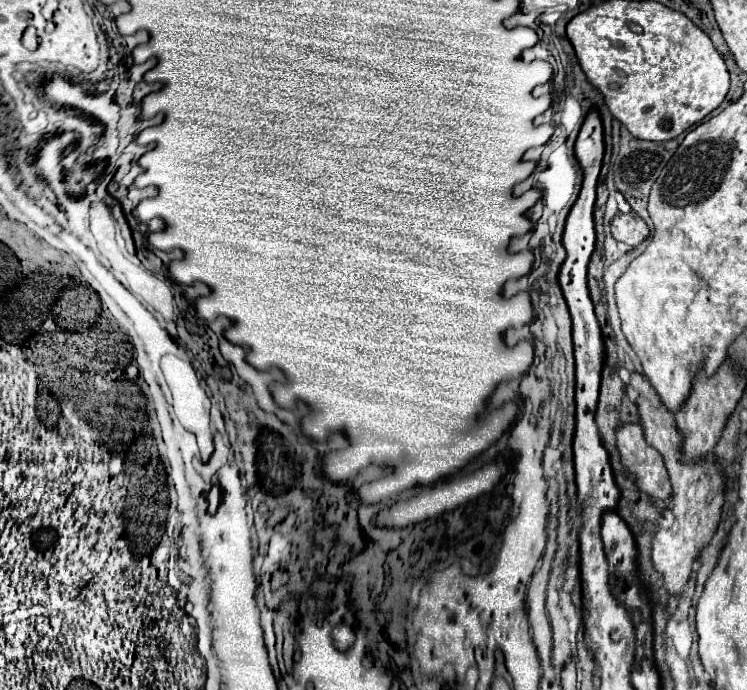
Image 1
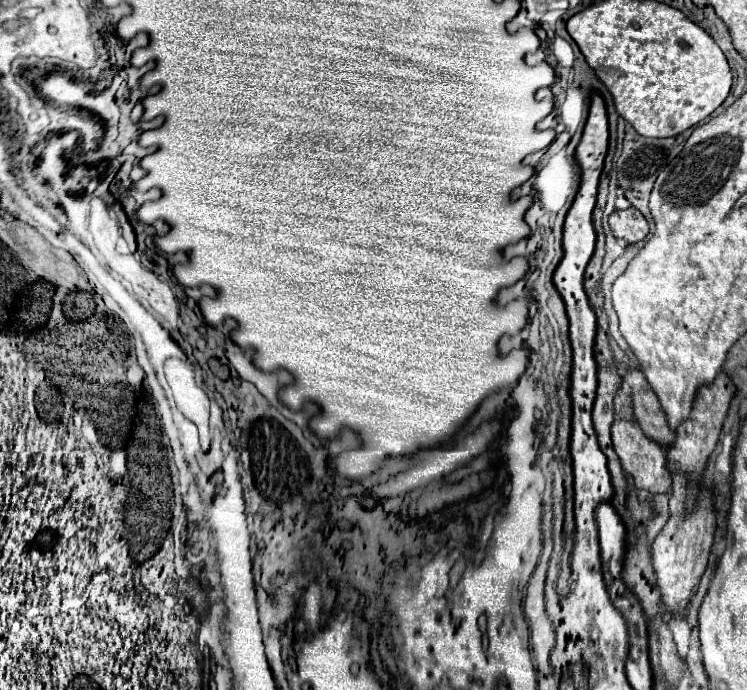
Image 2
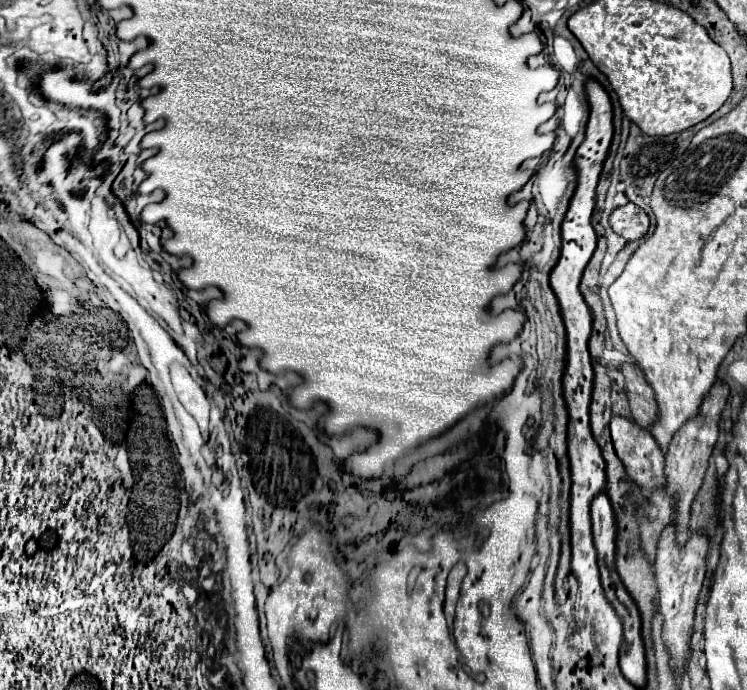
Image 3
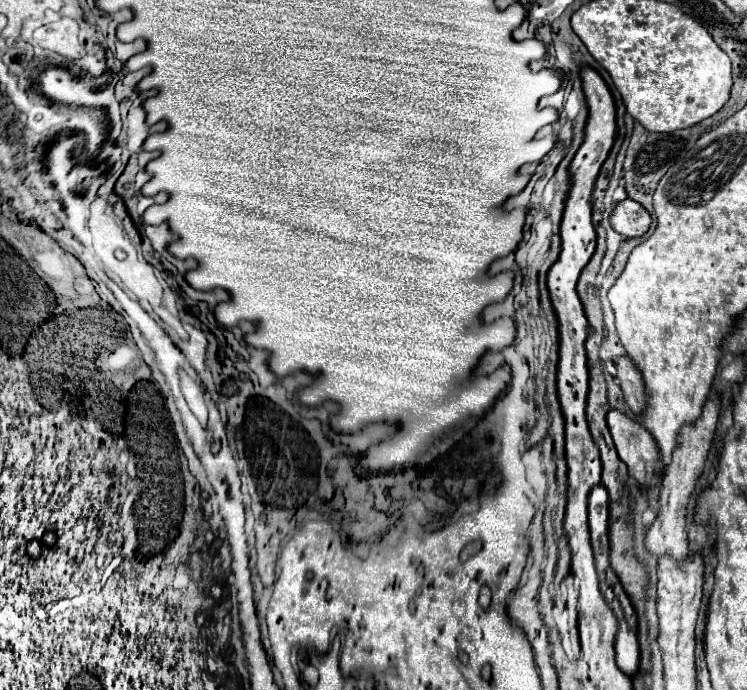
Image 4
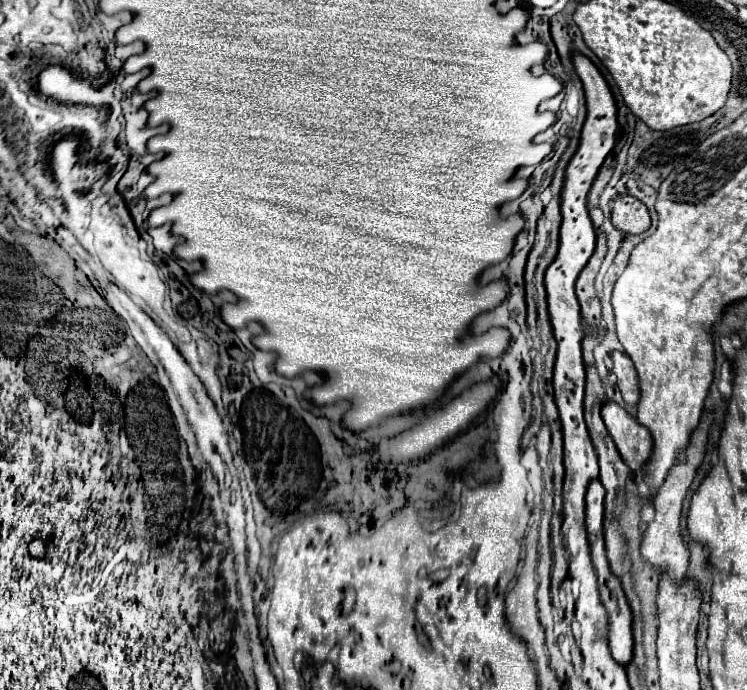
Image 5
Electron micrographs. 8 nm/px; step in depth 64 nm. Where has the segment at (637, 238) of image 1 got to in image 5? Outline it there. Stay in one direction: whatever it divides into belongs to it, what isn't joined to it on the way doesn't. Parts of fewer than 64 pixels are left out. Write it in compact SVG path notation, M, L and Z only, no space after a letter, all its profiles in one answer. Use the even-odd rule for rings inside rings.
M616 196L612 206L612 224L624 234L642 234L650 228L648 208L634 196Z

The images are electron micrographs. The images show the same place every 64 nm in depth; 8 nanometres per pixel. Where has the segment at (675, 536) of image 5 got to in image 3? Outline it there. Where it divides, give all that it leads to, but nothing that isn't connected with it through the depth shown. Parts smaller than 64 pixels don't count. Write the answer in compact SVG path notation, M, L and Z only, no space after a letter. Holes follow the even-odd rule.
M716 380L714 386L710 388L710 392L704 396L700 408L698 408L698 414L694 418L690 418L672 438L670 446L668 446L668 452L666 452L666 478L668 478L668 484L666 484L666 490L672 492L674 496L678 496L678 502L676 502L676 512L674 512L674 522L676 522L676 534L678 534L678 542L684 544L688 540L688 520L690 520L690 504L694 502L700 486L702 486L702 478L704 478L704 472L708 468L708 458L714 450L714 444L718 440L718 422L720 422L720 416L722 416L722 410L726 406L726 400L728 400L728 394L730 394L730 388L728 384L724 384L722 380Z

